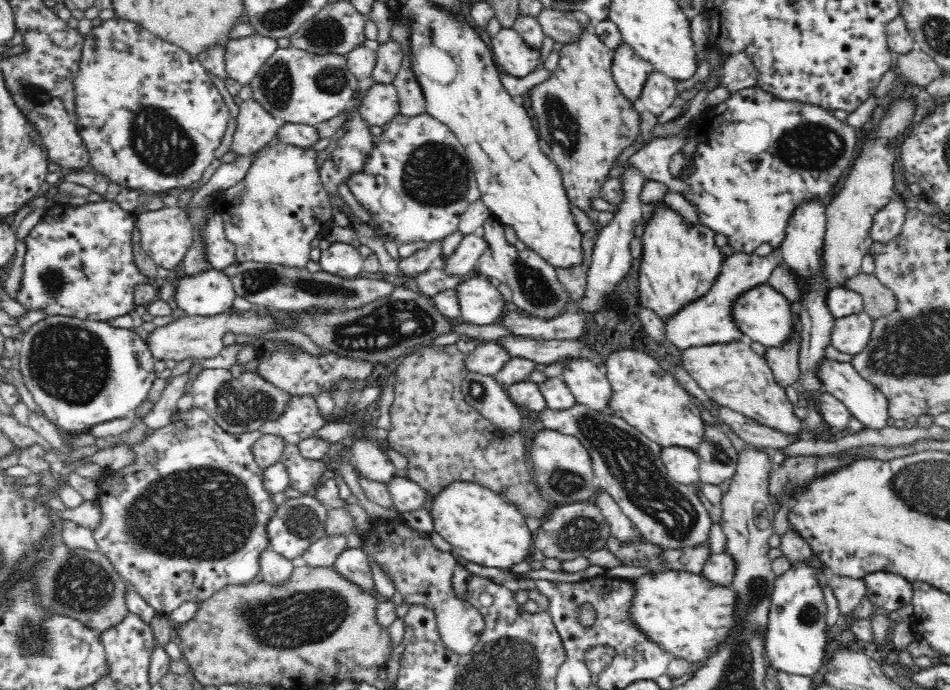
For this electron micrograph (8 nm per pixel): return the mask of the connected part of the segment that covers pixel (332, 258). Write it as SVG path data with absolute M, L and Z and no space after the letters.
M334 242L327 250L321 251L319 264L323 271L350 279L362 272L364 259L358 248L344 242Z

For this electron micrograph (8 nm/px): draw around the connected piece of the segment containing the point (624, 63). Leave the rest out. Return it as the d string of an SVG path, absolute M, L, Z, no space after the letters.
M626 42L615 49L612 74L628 102L638 105L640 94L652 71L651 64L642 60Z

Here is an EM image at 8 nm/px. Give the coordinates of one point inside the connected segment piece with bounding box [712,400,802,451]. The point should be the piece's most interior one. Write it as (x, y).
(753, 434)

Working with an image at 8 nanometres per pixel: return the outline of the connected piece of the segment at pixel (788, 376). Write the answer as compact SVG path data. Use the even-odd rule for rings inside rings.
M798 331L794 332L794 337L782 349L770 349L766 347L764 358L769 362L773 370L774 377L787 388L792 386L799 379L798 368Z

